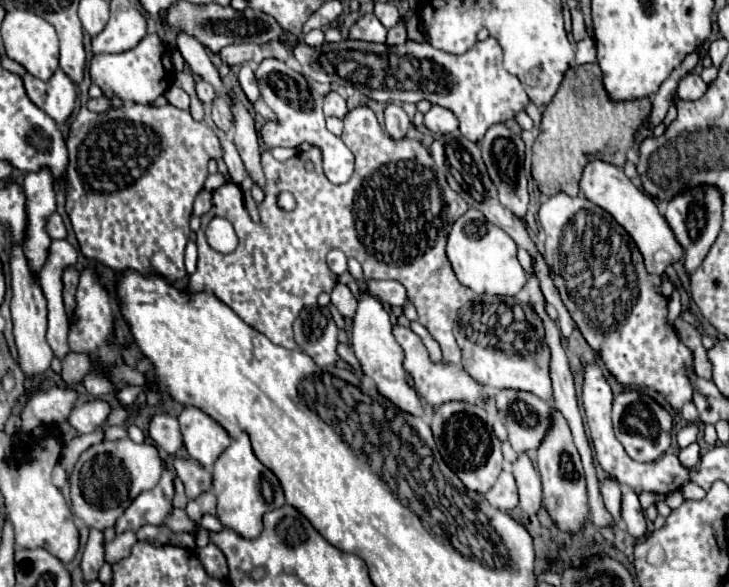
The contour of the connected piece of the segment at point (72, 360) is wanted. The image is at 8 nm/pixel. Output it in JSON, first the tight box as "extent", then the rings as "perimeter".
{"extent":[61,353,93,385],"perimeter":[[[67,353],[65,359],[61,361],[61,367],[63,367],[61,377],[67,385],[81,383],[83,377],[93,371],[93,365],[91,365],[89,357],[83,355],[83,353]]]}

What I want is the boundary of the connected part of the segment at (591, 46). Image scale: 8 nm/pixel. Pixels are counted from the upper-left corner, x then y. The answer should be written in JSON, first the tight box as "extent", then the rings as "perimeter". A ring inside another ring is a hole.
{"extent":[575,37,597,63],"perimeter":[[[585,37],[575,43],[575,63],[595,63],[597,61],[597,51],[595,51],[595,41],[591,37]]]}

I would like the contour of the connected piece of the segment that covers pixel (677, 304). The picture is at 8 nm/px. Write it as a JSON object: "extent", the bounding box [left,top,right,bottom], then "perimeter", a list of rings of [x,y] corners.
{"extent":[667,287,681,325],"perimeter":[[[674,287],[671,298],[671,304],[669,304],[669,314],[667,319],[669,319],[669,325],[679,317],[681,313],[681,300],[680,300],[680,294],[678,290]]]}

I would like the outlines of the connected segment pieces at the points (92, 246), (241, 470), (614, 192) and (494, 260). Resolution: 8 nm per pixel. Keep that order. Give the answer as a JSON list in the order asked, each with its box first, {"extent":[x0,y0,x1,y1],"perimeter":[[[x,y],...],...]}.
[{"extent":[65,105,223,281],"perimeter":[[[121,105],[121,107],[111,107],[103,113],[93,113],[85,107],[81,107],[81,111],[77,113],[75,121],[69,127],[69,137],[67,137],[67,151],[69,151],[69,163],[65,169],[65,211],[71,219],[75,237],[79,241],[79,249],[83,253],[85,259],[89,261],[97,261],[103,263],[111,269],[135,269],[141,271],[143,275],[147,275],[151,269],[159,275],[165,275],[169,281],[177,281],[183,279],[187,275],[185,265],[183,265],[183,255],[185,255],[185,245],[189,241],[189,217],[193,213],[193,203],[195,197],[199,195],[199,191],[203,189],[203,183],[207,179],[207,163],[209,159],[220,159],[223,156],[221,153],[221,145],[219,139],[211,127],[211,121],[195,121],[191,117],[189,111],[181,111],[173,105],[163,105],[163,107],[153,107],[153,105]]]},{"extent":[213,433,285,539],"perimeter":[[[241,433],[219,455],[213,465],[213,491],[217,495],[217,513],[223,527],[237,531],[241,537],[255,539],[261,533],[261,515],[285,503],[279,479],[255,457],[247,433]]]},{"extent":[581,159,683,275],"perimeter":[[[593,159],[587,163],[587,167],[583,169],[583,177],[581,177],[581,193],[595,205],[599,205],[601,209],[609,211],[609,215],[631,235],[631,239],[635,241],[635,245],[639,247],[643,261],[645,261],[645,269],[651,275],[663,275],[663,271],[667,269],[667,265],[679,261],[683,257],[681,245],[677,243],[673,231],[669,231],[669,225],[665,223],[665,217],[659,213],[657,205],[653,203],[653,199],[649,195],[645,195],[643,191],[639,191],[623,173],[621,167]]]},{"extent":[447,209,525,295],"perimeter":[[[469,209],[465,215],[461,215],[453,223],[449,239],[447,239],[447,257],[451,261],[451,267],[459,283],[473,289],[479,295],[517,295],[525,285],[525,271],[517,261],[515,241],[505,231],[501,231],[501,227],[489,223],[477,209]]]}]

